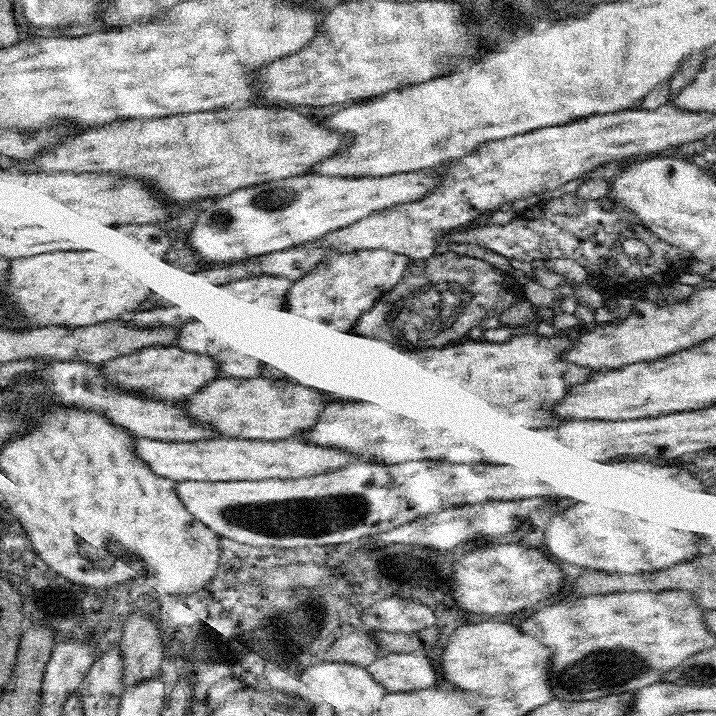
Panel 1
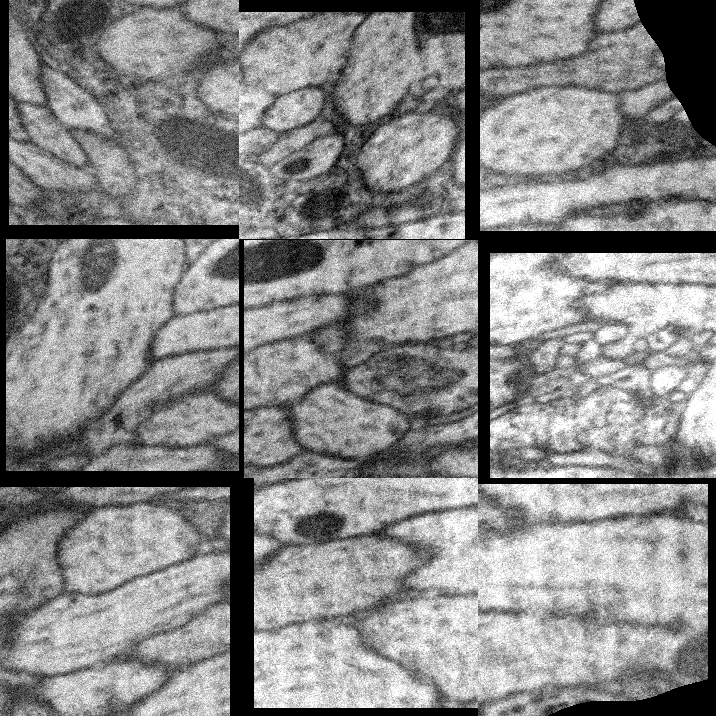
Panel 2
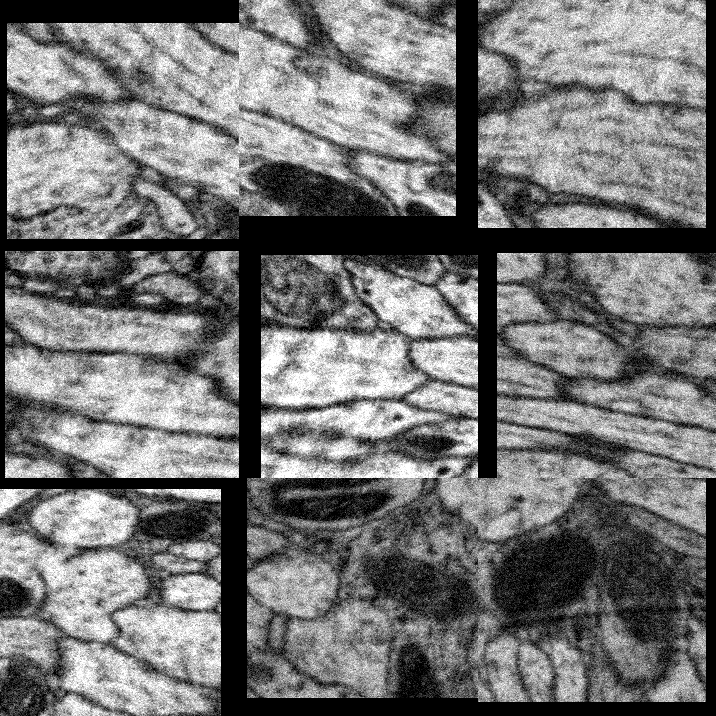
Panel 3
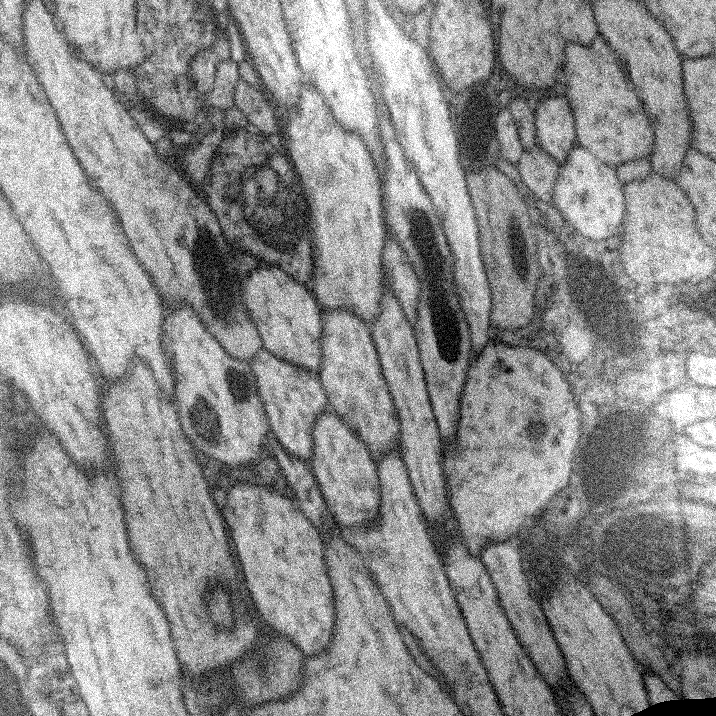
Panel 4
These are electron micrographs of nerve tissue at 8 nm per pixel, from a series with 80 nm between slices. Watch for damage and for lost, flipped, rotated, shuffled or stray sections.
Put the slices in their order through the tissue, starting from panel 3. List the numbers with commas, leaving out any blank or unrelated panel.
3, 4, 1, 2

